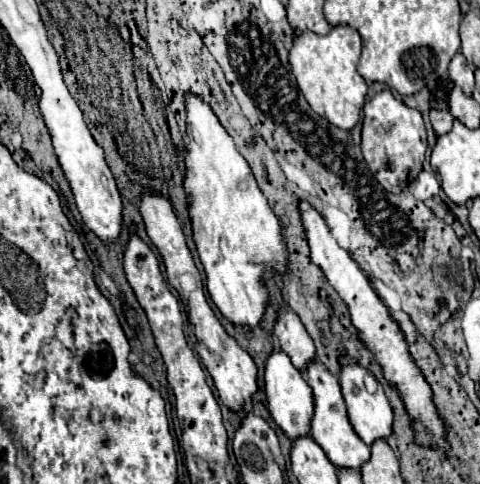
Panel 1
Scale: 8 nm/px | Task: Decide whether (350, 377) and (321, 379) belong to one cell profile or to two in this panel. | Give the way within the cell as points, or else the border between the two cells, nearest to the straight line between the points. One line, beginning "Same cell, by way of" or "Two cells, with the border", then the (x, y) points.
Two cells, with the border (338, 378), (350, 423), (358, 437), (367, 446), (370, 446)

